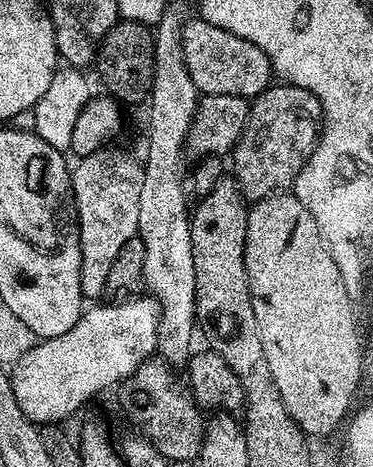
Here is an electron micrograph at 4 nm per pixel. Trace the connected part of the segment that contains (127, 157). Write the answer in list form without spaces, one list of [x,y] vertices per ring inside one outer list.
[[[102,148],[78,159],[71,171],[71,190],[75,193],[75,211],[79,214],[81,292],[87,300],[99,300],[106,295],[109,272],[117,261],[117,254],[139,232],[137,215],[141,213],[144,163],[123,150],[109,149]]]

